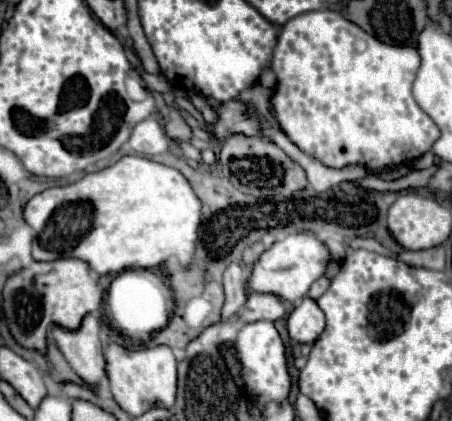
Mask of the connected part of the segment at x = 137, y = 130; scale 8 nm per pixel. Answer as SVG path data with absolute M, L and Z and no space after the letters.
M147 118L147 120L139 122L131 132L129 144L135 152L145 154L145 156L161 154L169 148L169 140L163 132L163 126L155 118Z

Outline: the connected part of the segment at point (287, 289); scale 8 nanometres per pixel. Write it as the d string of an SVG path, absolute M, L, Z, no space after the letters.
M295 234L281 242L275 242L269 250L265 250L259 260L249 270L249 288L261 294L275 294L285 302L297 304L311 288L311 284L323 276L331 256L323 242L319 242L311 234Z

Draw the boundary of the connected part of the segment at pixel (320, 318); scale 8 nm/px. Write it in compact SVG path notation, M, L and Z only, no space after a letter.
M305 296L303 302L295 306L295 310L289 314L287 330L295 342L313 344L317 336L325 330L325 314L319 308L317 300L313 300L311 296Z

